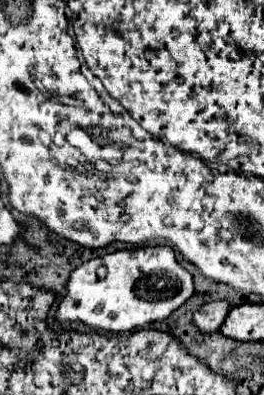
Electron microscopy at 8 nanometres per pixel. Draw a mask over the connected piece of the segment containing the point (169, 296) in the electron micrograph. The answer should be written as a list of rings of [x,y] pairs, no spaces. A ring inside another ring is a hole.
[[[146,246],[136,250],[118,250],[94,260],[80,264],[66,282],[66,294],[56,310],[56,322],[60,324],[74,324],[82,322],[94,330],[108,330],[108,332],[130,332],[144,328],[152,322],[162,322],[168,318],[176,308],[180,308],[190,296],[194,294],[192,276],[176,262],[176,254],[172,246]]]

